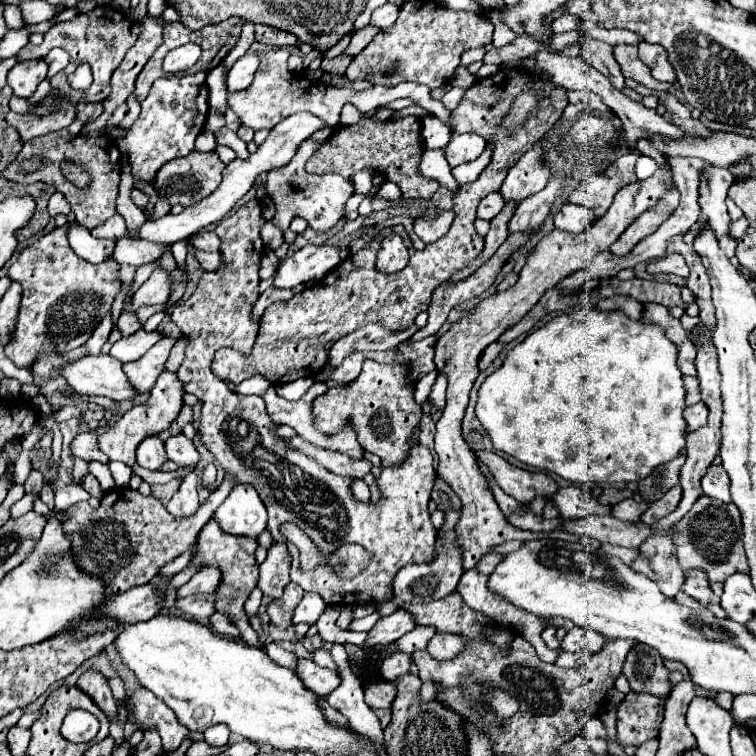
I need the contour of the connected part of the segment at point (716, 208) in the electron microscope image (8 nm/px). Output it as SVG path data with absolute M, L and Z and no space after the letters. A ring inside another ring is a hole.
M710 167L702 175L700 183L700 207L702 215L708 219L710 227L716 231L716 237L720 241L720 247L724 249L726 257L732 259L736 253L738 241L730 237L730 217L726 211L726 193L728 187L734 183L734 177L728 169L722 167Z

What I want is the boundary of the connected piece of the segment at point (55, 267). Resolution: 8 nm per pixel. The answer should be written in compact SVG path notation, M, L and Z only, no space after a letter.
M68 225L56 227L38 237L22 249L20 257L8 269L8 277L16 277L22 285L22 301L16 329L4 353L20 369L30 369L38 355L46 351L66 353L82 347L94 327L110 313L120 291L118 263L112 257L98 265L80 259L68 243L68 229Z

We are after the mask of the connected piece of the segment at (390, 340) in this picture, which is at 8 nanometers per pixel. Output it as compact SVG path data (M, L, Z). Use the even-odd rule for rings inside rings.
M368 323L360 327L358 331L352 331L350 335L344 335L344 339L338 339L328 355L328 365L336 367L342 363L344 357L348 357L352 351L388 351L396 349L400 343L412 339L412 335L418 331L416 323L402 331L388 331L386 327L380 327L380 323Z

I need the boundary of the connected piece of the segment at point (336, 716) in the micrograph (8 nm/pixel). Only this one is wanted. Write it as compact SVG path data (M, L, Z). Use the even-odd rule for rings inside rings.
M320 699L320 707L324 709L324 715L326 715L326 719L328 719L330 723L336 723L336 725L340 725L340 727L348 727L348 725L350 725L348 719L346 719L342 713L338 713L336 709L332 709L332 707L326 703L326 699Z

